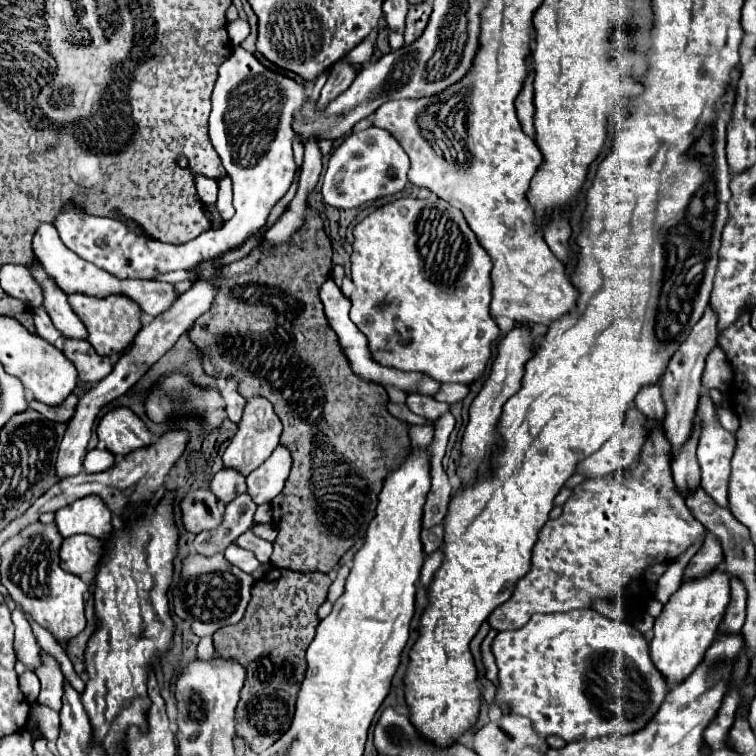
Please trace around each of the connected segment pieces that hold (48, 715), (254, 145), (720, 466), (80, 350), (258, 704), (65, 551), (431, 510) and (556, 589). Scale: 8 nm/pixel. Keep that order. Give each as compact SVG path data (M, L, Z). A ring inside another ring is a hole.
M33 704L31 712L35 712L33 720L39 724L39 730L43 732L43 736L49 742L55 742L59 736L59 712L49 710L43 704L39 704L39 708L37 708L37 704Z
M231 52L231 56L221 64L211 100L213 110L209 116L209 138L225 166L225 172L233 180L235 216L217 232L209 230L187 244L173 246L147 236L137 236L123 222L89 214L85 216L75 206L65 206L55 220L55 228L67 248L117 278L151 280L157 274L185 270L199 260L223 256L225 252L245 244L249 234L267 222L271 208L285 196L295 176L291 122L293 112L305 100L303 82L267 70L249 52Z
M701 394L699 398L699 406L697 406L697 414L701 414L703 420L703 430L701 430L701 438L699 438L699 448L697 448L697 458L699 458L699 466L701 466L701 488L719 504L719 506L727 506L727 488L729 488L729 476L731 476L731 456L735 452L735 436L731 432L727 432L715 416L717 406L711 402L711 398L707 394Z
M65 340L63 354L77 368L81 382L95 384L95 382L103 380L105 376L109 376L109 372L113 370L111 360L107 356L99 356L95 352L95 348L91 344L87 344L85 340Z
M271 568L261 580L253 584L251 600L243 620L213 634L215 650L221 656L237 658L247 670L235 722L237 736L241 736L257 754L275 744L289 730L297 692L307 670L305 652L315 638L315 628L319 624L317 608L327 600L329 586L329 574L303 574Z
M87 534L65 538L61 546L61 568L75 576L95 572L103 558L103 550L105 542Z
M431 456L431 490L423 506L423 528L431 528L443 522L453 492L449 478L441 466L441 458L443 456Z
M655 430L653 434L655 436L649 436L649 440L645 442L645 448L641 452L643 458L641 462L637 462L637 468L631 468L629 472L617 472L617 476L613 476L611 480L609 476L585 480L577 488L573 488L571 498L563 506L563 514L543 526L539 540L533 548L531 572L517 582L513 596L487 618L493 630L519 630L527 624L533 612L569 612L579 608L591 608L595 600L607 600L615 607L630 612L633 594L638 597L648 595L643 589L643 595L639 595L639 586L633 587L633 584L643 580L647 568L653 564L677 560L705 532L703 524L685 506L683 494L673 484L669 440L665 440L665 432Z

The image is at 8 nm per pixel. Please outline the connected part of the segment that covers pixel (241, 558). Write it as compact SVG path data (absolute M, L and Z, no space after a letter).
M231 544L231 546L225 550L225 558L227 558L231 564L235 564L237 568L241 568L243 572L253 572L253 570L259 566L259 560L255 558L253 552L243 550L243 548L235 546L235 544Z

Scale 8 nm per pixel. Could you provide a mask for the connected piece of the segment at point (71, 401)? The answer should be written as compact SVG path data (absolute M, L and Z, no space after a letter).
M71 394L61 406L47 406L47 404L41 404L41 402L31 402L29 404L33 410L41 412L45 418L53 420L53 422L61 422L61 424L67 424L71 418L73 418L73 412L77 408L77 396Z

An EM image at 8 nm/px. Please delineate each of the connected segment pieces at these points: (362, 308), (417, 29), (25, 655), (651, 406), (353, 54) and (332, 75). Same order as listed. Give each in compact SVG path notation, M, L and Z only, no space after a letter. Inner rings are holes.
M401 198L395 200L391 204L385 204L383 208L375 210L373 214L369 214L363 222L359 222L355 226L355 242L353 242L353 254L351 254L351 280L355 284L351 298L351 320L355 322L355 326L367 336L367 344L369 344L369 354L373 356L373 360L381 366L389 366L389 368L397 368L403 372L421 372L431 376L433 380L441 382L441 384L473 384L477 382L485 368L487 362L491 360L491 346L493 342L499 338L499 328L489 312L489 302L491 302L491 258L489 254L481 248L481 244L477 242L475 234L469 230L463 214L449 206L443 200L437 200L435 204L429 204L427 200L419 200L419 198Z
M423 2L423 4L415 4L409 6L409 14L407 14L407 26L405 26L405 44L413 44L425 30L427 22L429 22L429 14L431 14L431 2Z
M13 610L11 620L13 620L13 626L15 626L17 660L21 660L27 666L27 670L35 670L41 664L41 660L39 660L39 644L37 644L33 632L31 632L31 626L25 620L21 610Z
M657 384L653 386L645 386L637 398L635 398L635 406L637 410L641 410L647 420L663 420L665 418L665 404L661 400L661 390Z
M367 36L359 46L355 46L345 58L347 60L351 60L351 64L355 64L355 66L361 66L361 64L365 64L369 58L371 58L371 54L373 54L373 46L375 46L375 40L371 38L371 36Z
M347 60L333 64L333 68L329 70L329 76L327 76L327 82L321 90L321 96L319 96L321 104L327 104L329 100L333 100L341 92L345 92L351 86L351 82L355 80L355 76L357 76L357 70Z

